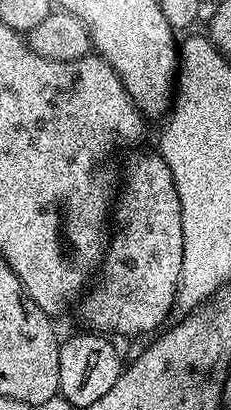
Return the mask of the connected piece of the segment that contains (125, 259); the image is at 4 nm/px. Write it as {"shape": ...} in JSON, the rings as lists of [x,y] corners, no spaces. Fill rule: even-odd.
{"shape":[[[160,154],[137,155],[126,165],[125,184],[121,187],[121,196],[115,199],[115,219],[116,215],[117,232],[114,235],[112,232],[108,240],[95,282],[80,300],[81,319],[89,326],[86,328],[113,337],[152,336],[166,326],[165,318],[174,314],[183,269],[183,217],[179,193],[171,169],[167,169]]]}

